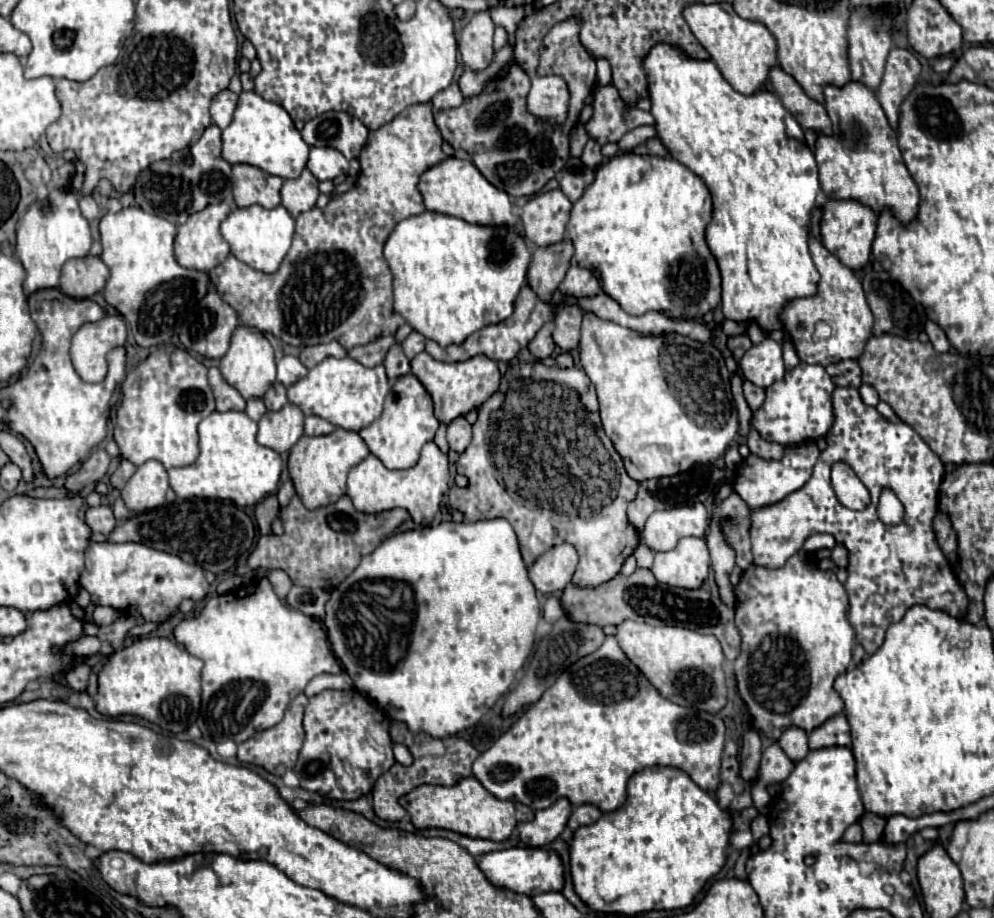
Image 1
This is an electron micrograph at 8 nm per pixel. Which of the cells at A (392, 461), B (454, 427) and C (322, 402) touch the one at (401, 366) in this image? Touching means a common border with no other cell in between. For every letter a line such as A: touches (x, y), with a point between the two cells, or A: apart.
A: touches (400, 377)
B: apart
C: touches (385, 374)

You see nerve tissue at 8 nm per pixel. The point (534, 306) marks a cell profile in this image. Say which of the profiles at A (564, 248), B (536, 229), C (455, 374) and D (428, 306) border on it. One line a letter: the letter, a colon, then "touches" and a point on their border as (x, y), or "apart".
A: touches (536, 294)
B: apart
C: touches (463, 360)
D: touches (479, 329)

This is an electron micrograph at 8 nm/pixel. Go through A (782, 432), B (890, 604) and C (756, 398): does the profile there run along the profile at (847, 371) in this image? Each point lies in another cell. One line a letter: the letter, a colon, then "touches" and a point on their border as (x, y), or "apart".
A: touches (830, 377)
B: touches (848, 386)
C: apart

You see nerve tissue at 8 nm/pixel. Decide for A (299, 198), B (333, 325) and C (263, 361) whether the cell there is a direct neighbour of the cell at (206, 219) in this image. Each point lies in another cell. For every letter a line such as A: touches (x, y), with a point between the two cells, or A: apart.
A: apart
B: touches (218, 263)
C: apart

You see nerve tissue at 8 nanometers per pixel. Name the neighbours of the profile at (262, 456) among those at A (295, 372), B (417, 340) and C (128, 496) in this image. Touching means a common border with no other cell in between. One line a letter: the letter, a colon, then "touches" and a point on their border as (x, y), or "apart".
A: apart
B: apart
C: touches (167, 477)

